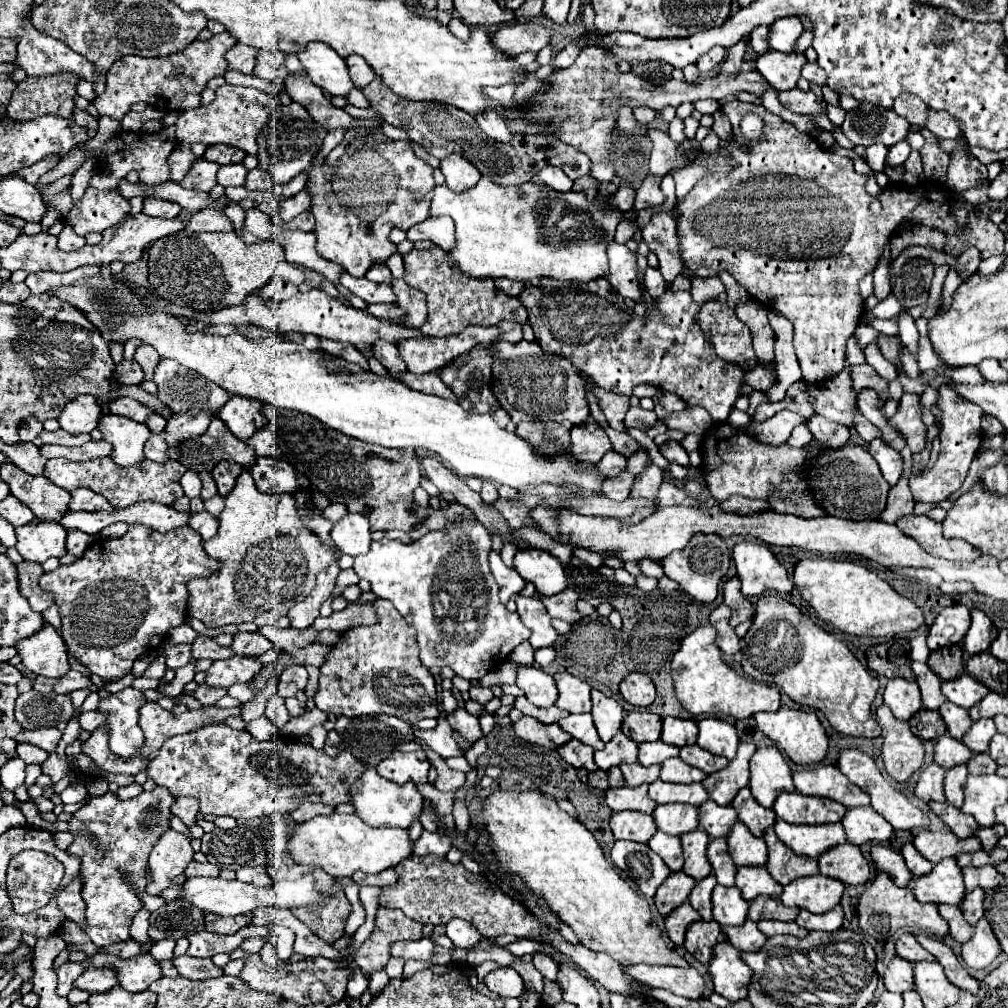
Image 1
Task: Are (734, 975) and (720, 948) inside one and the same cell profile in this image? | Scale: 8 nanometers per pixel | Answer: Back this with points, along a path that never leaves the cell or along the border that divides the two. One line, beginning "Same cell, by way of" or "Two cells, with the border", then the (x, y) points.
Same cell, by way of (728, 969)

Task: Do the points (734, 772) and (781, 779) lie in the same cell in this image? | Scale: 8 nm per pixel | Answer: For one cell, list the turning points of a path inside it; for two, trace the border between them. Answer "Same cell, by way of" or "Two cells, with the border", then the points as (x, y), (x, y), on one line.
Two cells, with the border (749, 786), (750, 760), (758, 748)

